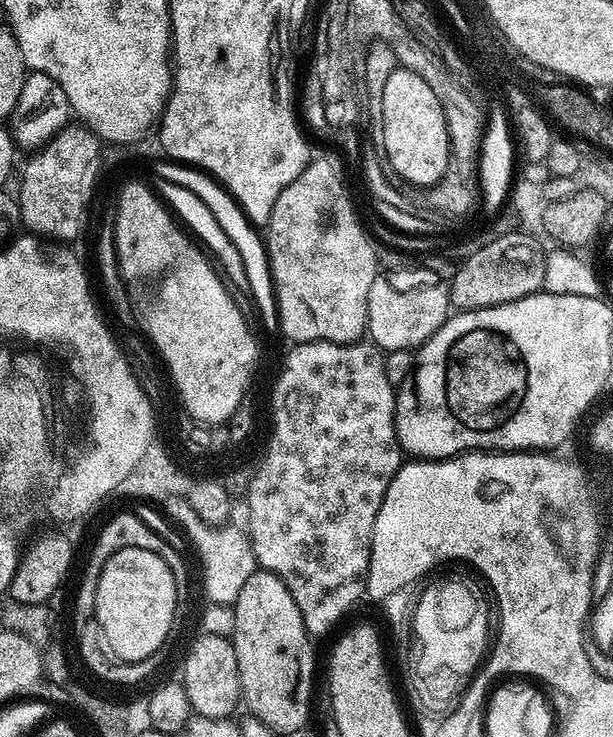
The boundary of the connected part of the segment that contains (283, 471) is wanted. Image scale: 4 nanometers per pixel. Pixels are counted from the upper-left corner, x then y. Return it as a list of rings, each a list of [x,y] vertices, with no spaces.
[[[331,342],[330,345],[311,345],[296,349],[291,360],[288,361],[289,370],[285,372],[283,380],[280,380],[279,391],[276,392],[277,425],[271,455],[268,455],[267,464],[264,464],[263,471],[256,477],[255,483],[249,484],[247,488],[248,525],[246,525],[246,531],[249,540],[252,541],[257,565],[263,571],[278,574],[278,578],[286,582],[286,590],[290,590],[290,598],[294,598],[308,635],[313,638],[326,635],[359,602],[360,596],[362,600],[365,595],[374,518],[378,518],[382,498],[402,463],[402,449],[400,440],[396,436],[397,389],[390,382],[390,378],[386,378],[384,357],[385,353],[371,342],[350,344]]]

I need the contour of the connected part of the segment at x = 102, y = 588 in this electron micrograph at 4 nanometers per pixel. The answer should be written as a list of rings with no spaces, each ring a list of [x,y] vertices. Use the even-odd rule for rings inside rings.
[[[127,548],[118,550],[106,562],[97,584],[97,602],[94,617],[101,624],[108,643],[108,651],[117,661],[136,663],[142,659],[150,659],[157,655],[164,644],[164,639],[172,632],[172,619],[176,616],[176,584],[178,577],[158,558],[158,554],[150,554],[150,550]]]

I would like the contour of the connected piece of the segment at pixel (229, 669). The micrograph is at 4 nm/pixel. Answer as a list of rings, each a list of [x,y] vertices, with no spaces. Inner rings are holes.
[[[198,635],[184,656],[182,683],[186,698],[190,698],[193,713],[206,718],[229,718],[236,707],[241,707],[238,658],[234,654],[231,639],[226,636]]]

